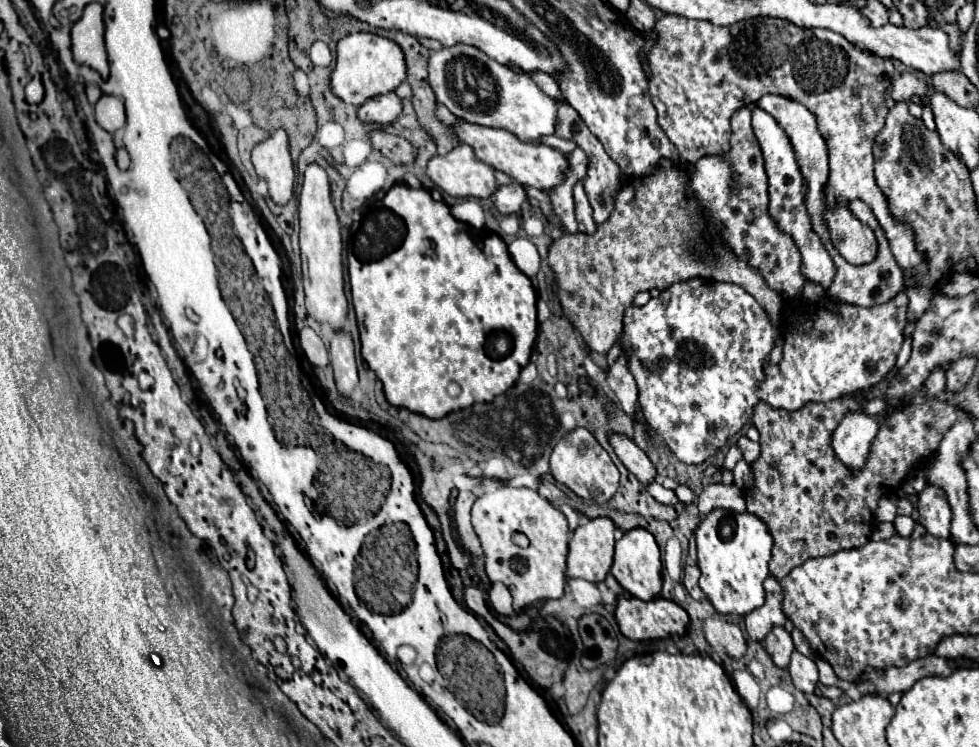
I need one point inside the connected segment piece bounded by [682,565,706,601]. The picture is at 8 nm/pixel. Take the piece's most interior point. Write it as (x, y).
(691, 573)

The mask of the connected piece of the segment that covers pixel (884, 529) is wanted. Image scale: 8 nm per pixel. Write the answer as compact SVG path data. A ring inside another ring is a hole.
M878 523L874 533L872 533L872 539L874 541L880 541L880 539L890 539L894 535L894 525L892 523Z

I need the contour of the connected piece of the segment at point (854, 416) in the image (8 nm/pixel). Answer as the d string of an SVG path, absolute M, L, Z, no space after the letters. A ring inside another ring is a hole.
M850 411L832 433L832 449L852 473L858 473L868 461L870 445L876 433L878 419L874 415Z

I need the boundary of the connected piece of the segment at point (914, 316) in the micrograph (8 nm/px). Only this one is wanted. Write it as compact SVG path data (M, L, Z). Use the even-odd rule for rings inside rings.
M908 287L906 295L908 295L908 319L918 321L922 317L922 313L930 307L930 299L934 299L934 293L926 287L922 287L922 289Z

